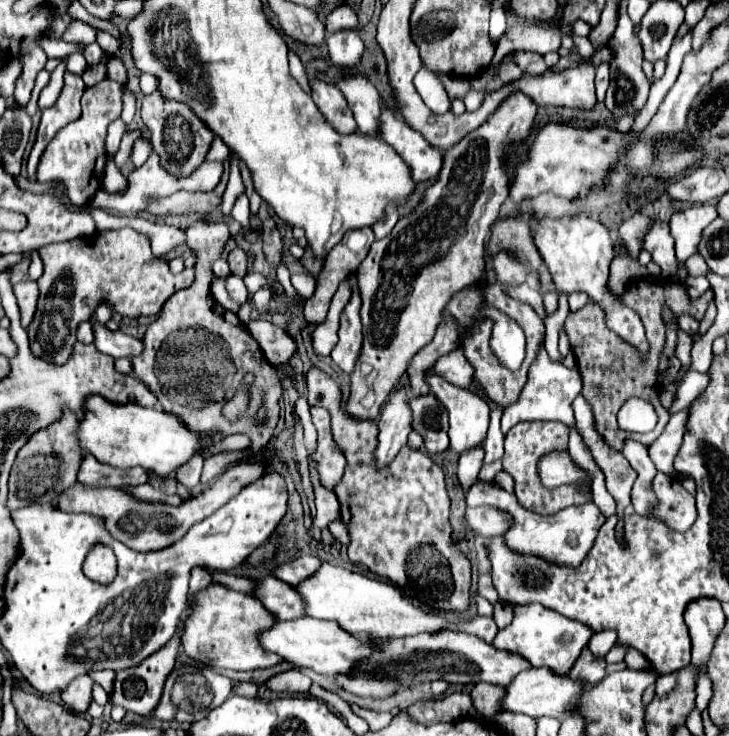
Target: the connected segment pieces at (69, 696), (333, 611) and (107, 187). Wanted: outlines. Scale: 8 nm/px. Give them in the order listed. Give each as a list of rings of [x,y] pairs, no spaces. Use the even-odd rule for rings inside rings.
[[[83,675],[79,679],[75,679],[63,693],[61,693],[61,701],[63,705],[73,711],[73,713],[87,713],[91,701],[93,701],[93,679],[89,675]]]
[[[321,563],[321,567],[309,577],[303,579],[299,585],[295,585],[295,591],[301,595],[301,601],[305,601],[305,613],[309,617],[325,619],[325,621],[337,621],[345,631],[353,631],[355,635],[373,635],[373,637],[405,637],[405,635],[417,635],[417,633],[433,633],[439,629],[453,629],[453,631],[465,631],[475,633],[485,643],[491,643],[497,635],[497,625],[489,617],[473,617],[465,619],[457,625],[445,623],[441,617],[433,617],[419,607],[411,605],[407,599],[403,599],[401,591],[389,583],[379,579],[369,579],[365,575],[353,573],[343,567],[335,567],[329,563]]]
[[[109,159],[107,161],[107,167],[105,167],[103,191],[125,191],[125,177],[117,171],[113,159]]]

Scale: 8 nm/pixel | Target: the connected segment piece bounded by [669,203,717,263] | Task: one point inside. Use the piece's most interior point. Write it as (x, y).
(687, 226)

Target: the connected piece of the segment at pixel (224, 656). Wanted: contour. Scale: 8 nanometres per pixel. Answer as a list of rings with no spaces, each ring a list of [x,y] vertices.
[[[209,585],[193,595],[189,595],[187,617],[183,619],[181,645],[183,653],[211,669],[235,669],[235,671],[253,671],[267,669],[281,663],[281,657],[267,653],[259,647],[257,635],[271,627],[275,617],[251,595],[237,593],[223,585]]]

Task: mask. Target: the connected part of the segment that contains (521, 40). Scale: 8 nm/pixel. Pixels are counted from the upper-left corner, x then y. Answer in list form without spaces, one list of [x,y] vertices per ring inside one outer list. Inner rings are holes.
[[[521,21],[515,23],[499,41],[493,63],[489,67],[493,67],[497,61],[503,59],[505,53],[515,51],[515,49],[523,49],[523,51],[535,51],[539,55],[545,53],[555,53],[561,47],[561,39],[565,37],[563,31],[553,29],[551,25],[541,25],[541,23],[529,23],[529,21]]]

